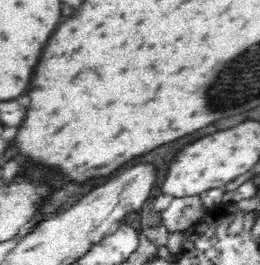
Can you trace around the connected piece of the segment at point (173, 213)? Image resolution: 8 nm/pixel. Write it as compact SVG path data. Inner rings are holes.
M198 195L173 198L169 207L161 213L162 223L169 235L188 233L207 211Z

